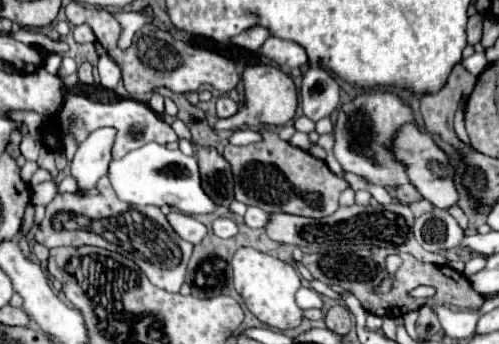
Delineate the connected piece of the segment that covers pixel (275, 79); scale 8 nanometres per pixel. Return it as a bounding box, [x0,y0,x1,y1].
[216,63,298,130]

